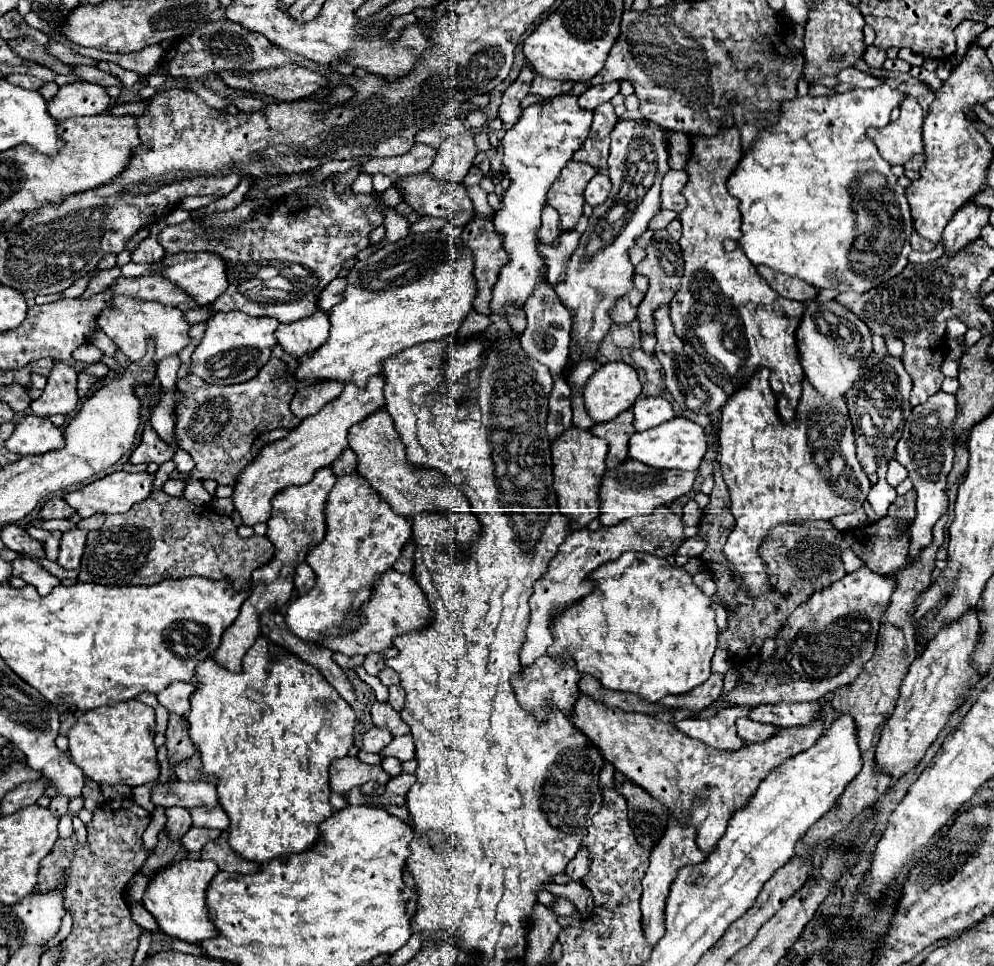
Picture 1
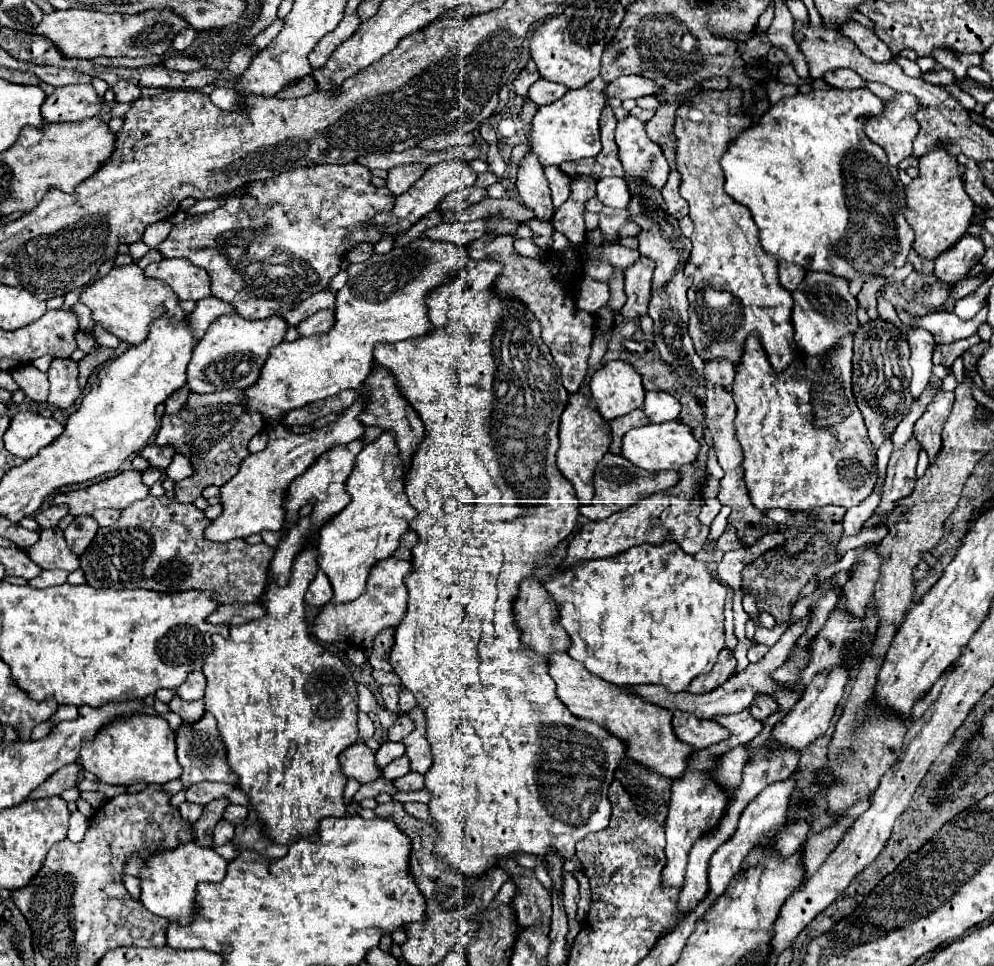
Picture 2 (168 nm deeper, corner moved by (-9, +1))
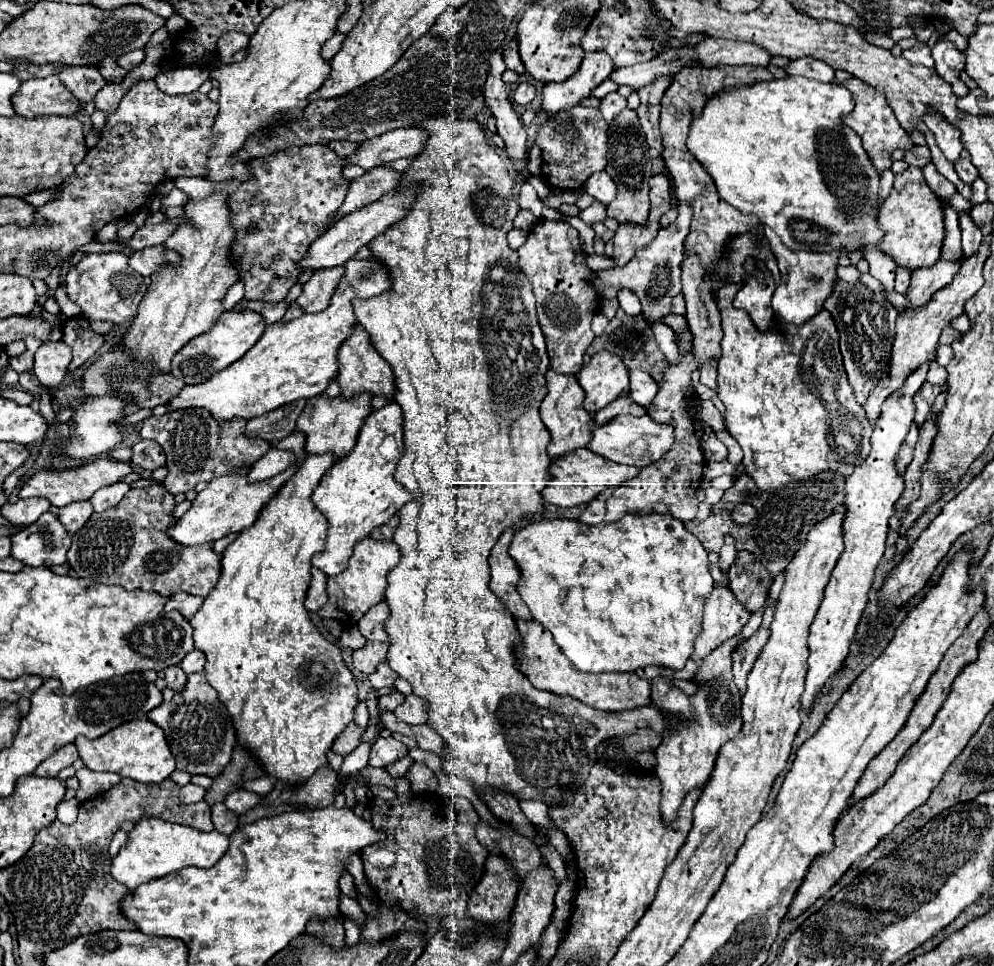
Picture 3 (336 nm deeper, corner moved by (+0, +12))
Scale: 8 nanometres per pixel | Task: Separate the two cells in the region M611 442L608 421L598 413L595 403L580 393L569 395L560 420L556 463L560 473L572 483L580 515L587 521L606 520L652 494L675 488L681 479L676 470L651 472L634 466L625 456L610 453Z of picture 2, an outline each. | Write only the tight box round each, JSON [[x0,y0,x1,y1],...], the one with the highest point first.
[[556,393,612,506],[579,451,680,521]]

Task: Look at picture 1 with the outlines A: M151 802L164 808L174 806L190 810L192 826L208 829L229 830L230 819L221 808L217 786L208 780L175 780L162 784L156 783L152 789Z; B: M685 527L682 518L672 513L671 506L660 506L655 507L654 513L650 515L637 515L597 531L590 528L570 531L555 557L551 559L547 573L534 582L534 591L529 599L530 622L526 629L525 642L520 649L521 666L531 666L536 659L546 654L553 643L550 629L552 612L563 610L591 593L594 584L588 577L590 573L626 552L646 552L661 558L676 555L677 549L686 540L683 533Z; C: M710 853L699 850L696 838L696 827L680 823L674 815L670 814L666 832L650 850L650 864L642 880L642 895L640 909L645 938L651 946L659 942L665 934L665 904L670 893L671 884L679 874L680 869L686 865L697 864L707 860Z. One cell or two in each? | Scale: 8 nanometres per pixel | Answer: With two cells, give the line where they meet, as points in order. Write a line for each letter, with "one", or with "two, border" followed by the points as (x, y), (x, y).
A: two, border (219, 806), (195, 806), (190, 810)
B: one
C: one

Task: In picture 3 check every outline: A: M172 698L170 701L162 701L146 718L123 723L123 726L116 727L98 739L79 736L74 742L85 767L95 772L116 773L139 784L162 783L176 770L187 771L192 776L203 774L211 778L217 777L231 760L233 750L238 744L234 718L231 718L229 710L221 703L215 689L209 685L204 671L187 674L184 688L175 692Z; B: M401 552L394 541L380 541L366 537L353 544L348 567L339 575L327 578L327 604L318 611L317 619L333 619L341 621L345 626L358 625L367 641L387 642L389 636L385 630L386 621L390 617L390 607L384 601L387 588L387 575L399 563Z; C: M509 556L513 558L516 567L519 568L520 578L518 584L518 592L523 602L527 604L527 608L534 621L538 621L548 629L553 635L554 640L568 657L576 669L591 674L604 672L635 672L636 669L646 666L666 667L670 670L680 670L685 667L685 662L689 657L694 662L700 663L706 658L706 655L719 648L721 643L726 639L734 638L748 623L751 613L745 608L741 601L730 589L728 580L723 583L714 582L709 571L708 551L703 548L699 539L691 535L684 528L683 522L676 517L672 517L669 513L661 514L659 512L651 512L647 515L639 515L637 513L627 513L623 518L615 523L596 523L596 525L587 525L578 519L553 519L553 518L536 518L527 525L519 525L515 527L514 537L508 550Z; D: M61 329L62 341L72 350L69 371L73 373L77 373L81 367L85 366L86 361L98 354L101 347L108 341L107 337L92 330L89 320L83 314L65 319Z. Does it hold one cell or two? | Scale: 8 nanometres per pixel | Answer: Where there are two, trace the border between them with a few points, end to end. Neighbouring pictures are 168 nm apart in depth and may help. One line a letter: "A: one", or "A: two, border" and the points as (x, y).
A: two, border (145, 718), (148, 718), (163, 732), (170, 753), (175, 759), (176, 769)
B: two, border (383, 600), (374, 603), (360, 617), (357, 622), (358, 624)
C: two, border (714, 582), (712, 590), (703, 603), (701, 625), (698, 634), (694, 638), (690, 656)
D: one

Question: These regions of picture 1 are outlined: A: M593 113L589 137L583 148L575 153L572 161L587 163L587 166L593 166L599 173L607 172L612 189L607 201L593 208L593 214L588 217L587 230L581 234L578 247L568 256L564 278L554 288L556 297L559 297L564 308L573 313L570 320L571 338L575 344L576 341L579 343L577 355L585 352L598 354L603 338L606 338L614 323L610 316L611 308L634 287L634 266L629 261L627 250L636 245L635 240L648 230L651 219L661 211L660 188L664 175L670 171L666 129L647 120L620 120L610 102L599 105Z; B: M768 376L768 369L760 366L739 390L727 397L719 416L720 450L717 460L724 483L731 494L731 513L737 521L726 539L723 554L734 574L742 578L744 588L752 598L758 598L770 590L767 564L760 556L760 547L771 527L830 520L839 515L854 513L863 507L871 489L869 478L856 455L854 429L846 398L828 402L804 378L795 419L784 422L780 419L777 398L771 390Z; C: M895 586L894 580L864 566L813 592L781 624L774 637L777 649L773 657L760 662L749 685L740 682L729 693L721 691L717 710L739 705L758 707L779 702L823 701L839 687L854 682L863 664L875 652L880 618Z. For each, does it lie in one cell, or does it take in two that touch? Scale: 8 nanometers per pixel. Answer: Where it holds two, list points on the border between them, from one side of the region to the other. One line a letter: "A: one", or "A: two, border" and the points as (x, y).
A: two, border (619, 119), (609, 134), (609, 153), (606, 171)
B: one
C: one

